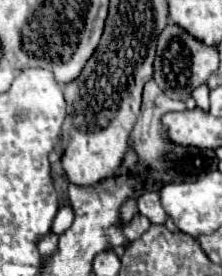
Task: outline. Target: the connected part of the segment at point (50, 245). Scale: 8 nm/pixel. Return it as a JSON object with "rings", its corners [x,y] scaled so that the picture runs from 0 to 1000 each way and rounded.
{"rings":[[[221,841],[221,848],[176,877],[176,913],[185,913],[185,928],[230,928],[230,920],[257,906],[257,870],[266,870],[266,855],[239,848],[239,841]]]}

